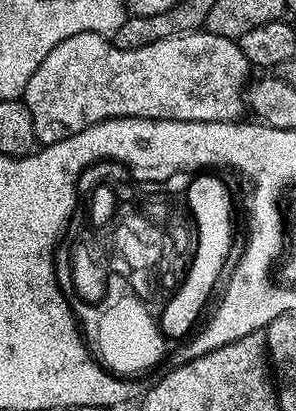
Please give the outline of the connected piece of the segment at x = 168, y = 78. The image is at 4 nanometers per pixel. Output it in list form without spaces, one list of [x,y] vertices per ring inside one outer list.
[[[205,31],[192,33],[179,33],[176,37],[160,39],[160,43],[148,43],[148,47],[139,49],[121,49],[116,47],[113,40],[107,39],[101,33],[81,33],[72,35],[72,39],[64,39],[36,67],[32,79],[28,79],[28,87],[24,94],[24,100],[28,111],[32,115],[32,127],[34,139],[39,146],[60,143],[60,139],[68,139],[76,135],[76,131],[84,131],[84,127],[92,127],[96,123],[106,121],[110,117],[139,117],[140,119],[168,119],[169,121],[237,121],[247,112],[246,91],[251,80],[252,66],[248,59],[244,59],[244,51],[240,51],[237,40],[220,35],[212,35]]]

